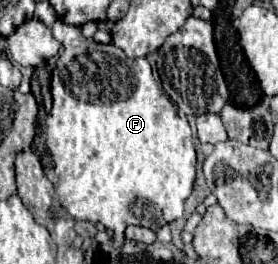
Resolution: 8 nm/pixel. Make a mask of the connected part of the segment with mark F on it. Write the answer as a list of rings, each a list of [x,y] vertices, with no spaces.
[[[56,20],[52,26],[52,32],[56,32],[56,40],[62,42],[64,52],[56,62],[56,68],[52,72],[52,98],[54,98],[54,106],[45,120],[45,142],[54,162],[54,172],[58,174],[58,200],[60,204],[68,210],[70,216],[74,216],[76,220],[88,220],[88,222],[100,222],[106,226],[106,230],[112,239],[115,248],[120,248],[125,240],[124,230],[130,224],[136,226],[144,226],[150,230],[158,230],[164,224],[170,224],[178,218],[184,216],[184,202],[186,198],[192,194],[194,188],[194,180],[196,180],[196,148],[192,144],[192,132],[186,120],[182,120],[174,108],[174,104],[170,102],[170,98],[166,96],[166,92],[156,84],[154,76],[152,76],[152,68],[148,64],[146,58],[128,58],[120,48],[116,48],[114,44],[98,44],[90,38],[84,38],[78,26],[70,26],[64,24],[62,20]]]

